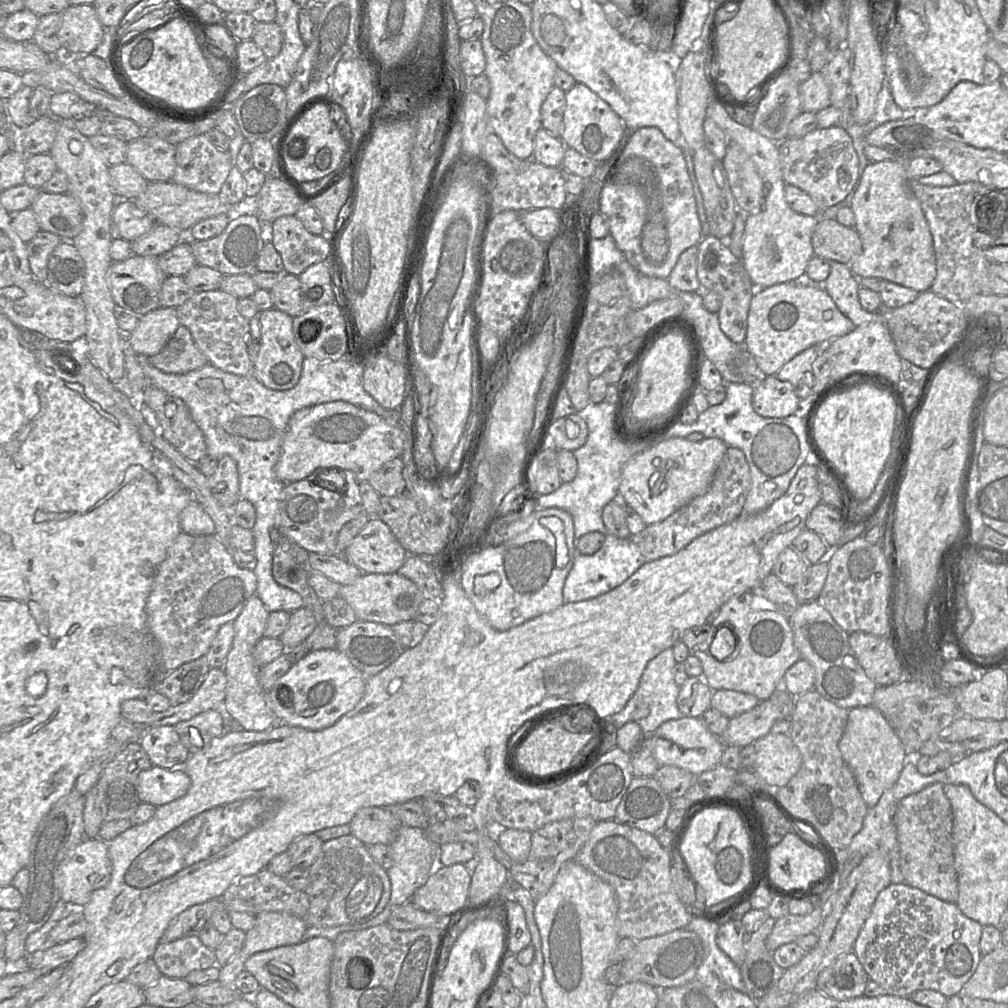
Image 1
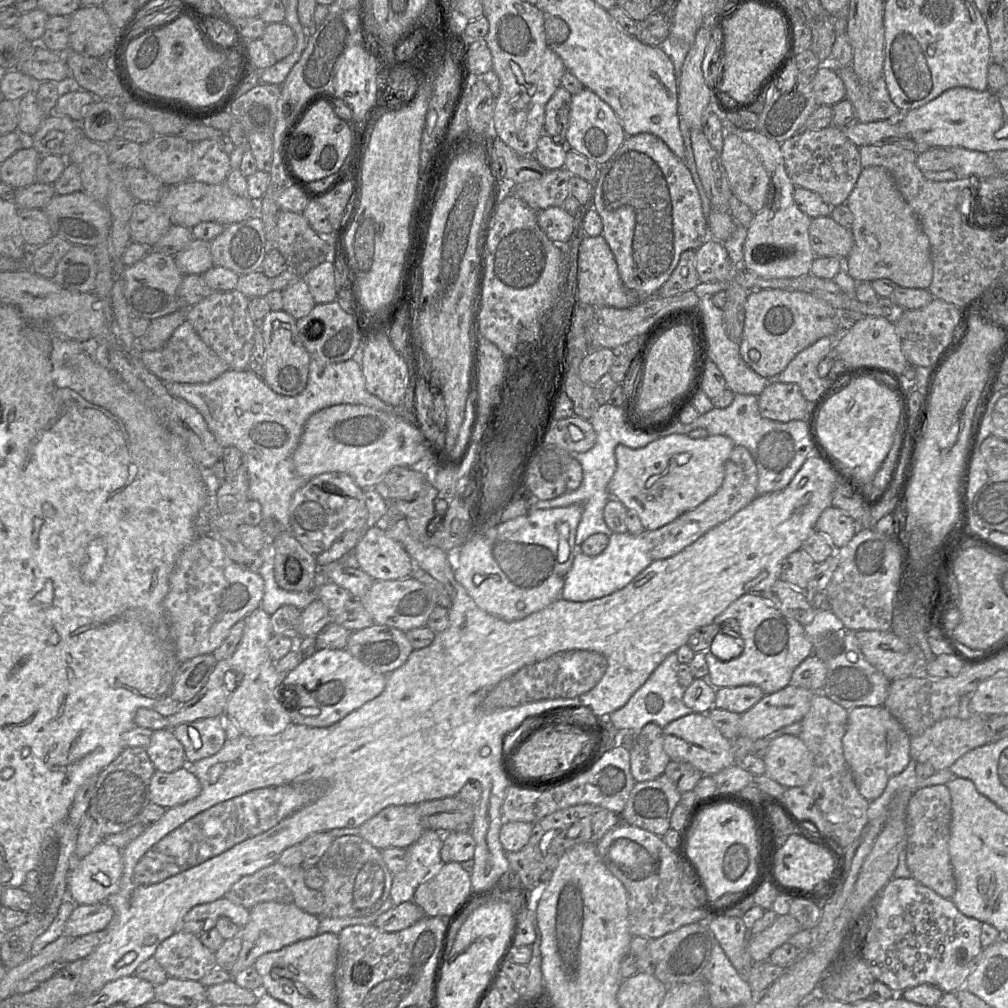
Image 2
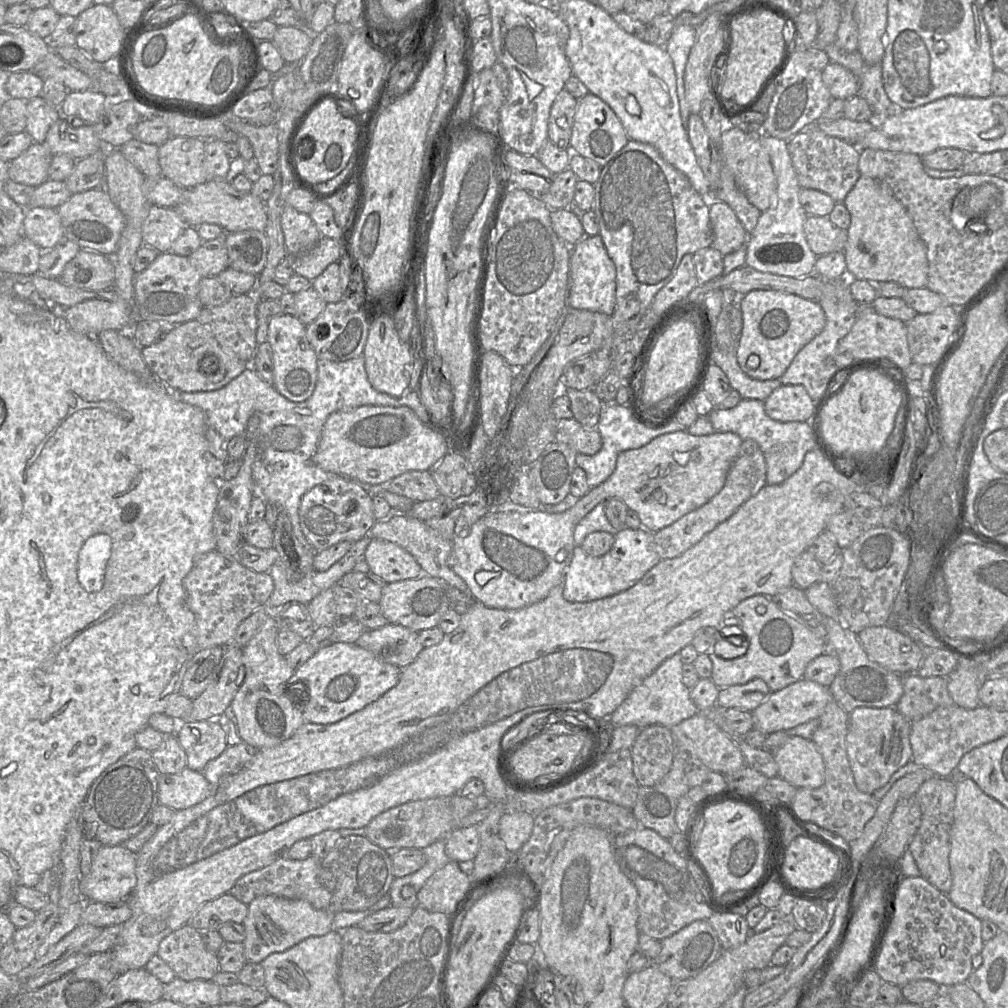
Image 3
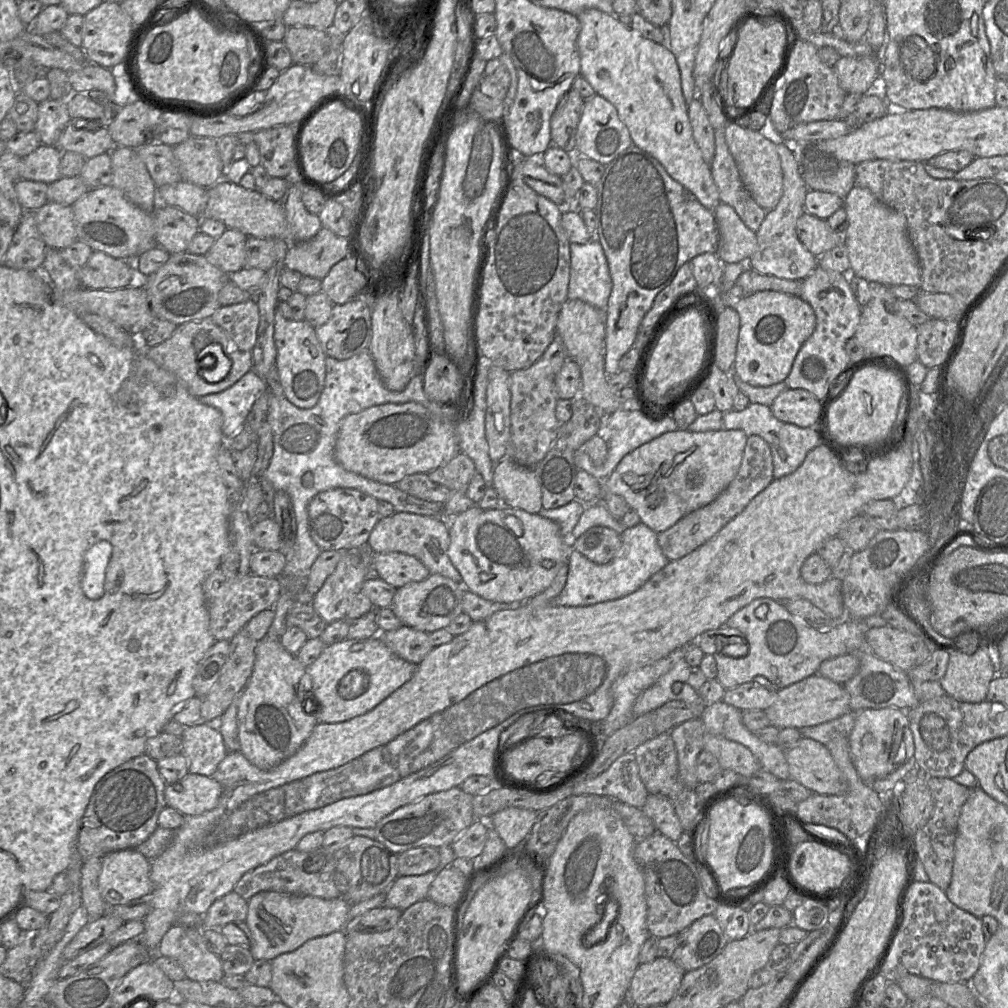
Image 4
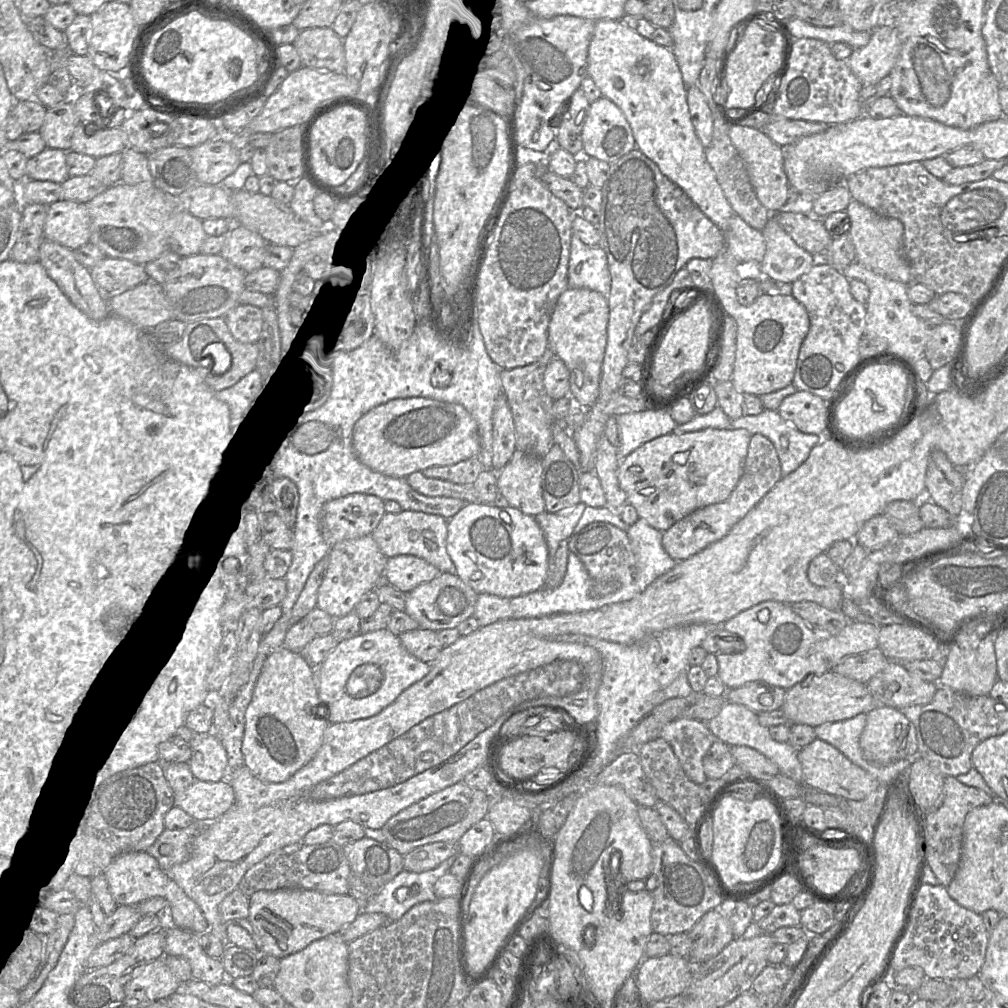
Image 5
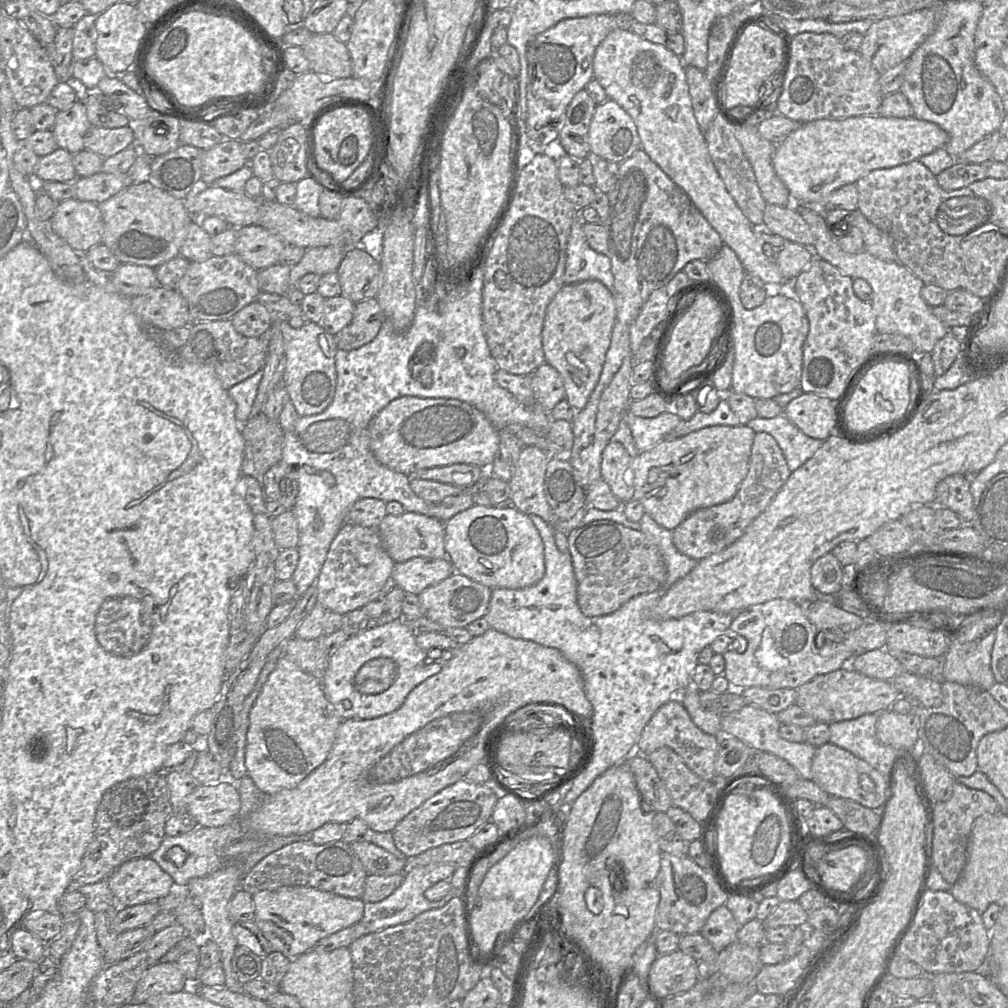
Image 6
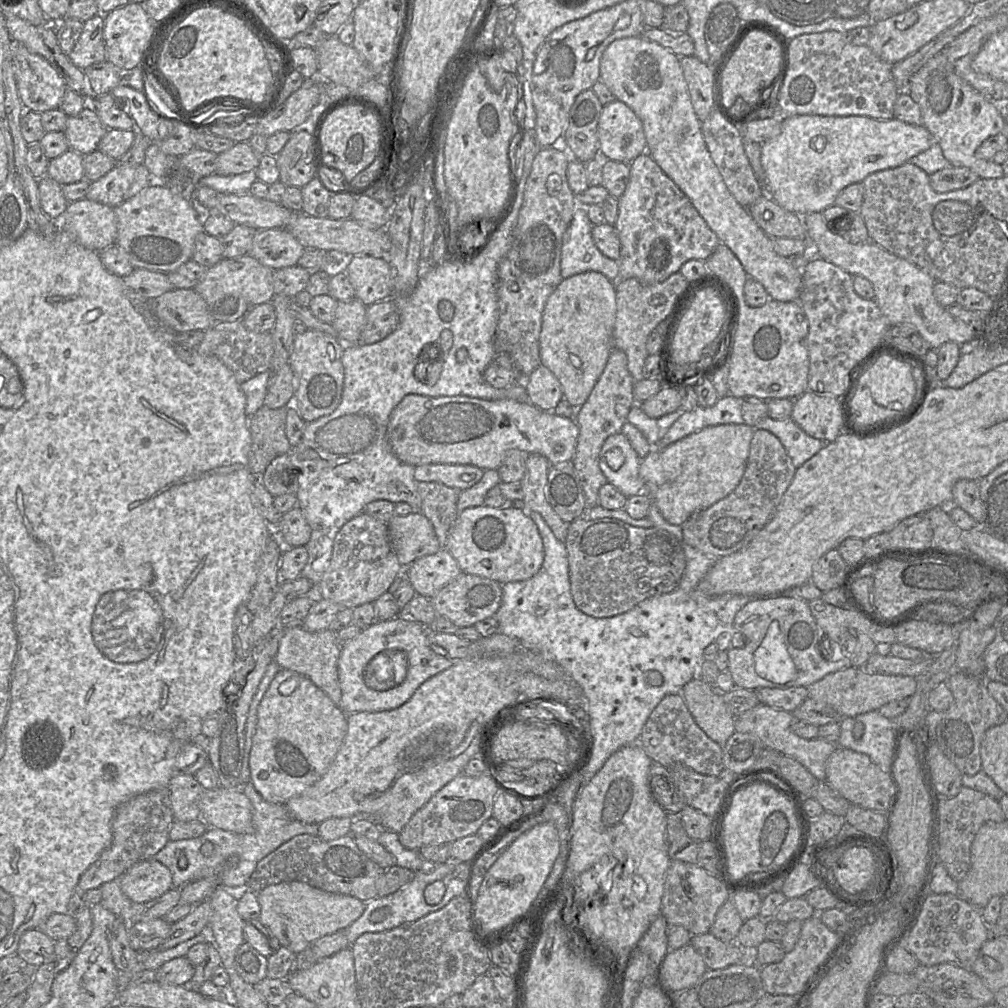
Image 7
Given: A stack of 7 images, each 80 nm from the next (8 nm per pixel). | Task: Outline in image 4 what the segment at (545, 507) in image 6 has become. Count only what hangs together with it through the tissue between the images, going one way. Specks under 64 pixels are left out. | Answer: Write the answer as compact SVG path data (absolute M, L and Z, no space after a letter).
M505 457L494 464L492 487L507 507L538 514L542 509L542 492L533 467Z

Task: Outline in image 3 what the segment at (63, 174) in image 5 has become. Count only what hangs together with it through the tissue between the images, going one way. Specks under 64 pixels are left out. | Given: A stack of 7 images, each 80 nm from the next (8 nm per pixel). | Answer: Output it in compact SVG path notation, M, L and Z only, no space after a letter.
M33 142L17 158L9 162L9 180L37 187L49 180L48 169L53 154L44 143Z

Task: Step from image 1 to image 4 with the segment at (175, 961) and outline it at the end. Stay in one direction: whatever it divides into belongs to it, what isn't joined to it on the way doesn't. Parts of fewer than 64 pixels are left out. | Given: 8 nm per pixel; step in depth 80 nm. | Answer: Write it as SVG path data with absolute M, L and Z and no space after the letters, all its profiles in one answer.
M173 925L156 952L177 961L189 980L218 982L225 975L220 957L206 947L201 928Z

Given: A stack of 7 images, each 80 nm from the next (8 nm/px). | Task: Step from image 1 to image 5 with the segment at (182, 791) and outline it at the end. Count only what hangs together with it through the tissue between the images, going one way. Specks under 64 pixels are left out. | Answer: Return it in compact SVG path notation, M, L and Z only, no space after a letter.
M194 780L183 792L173 793L174 805L181 808L203 827L220 818L233 805L235 794L227 780Z

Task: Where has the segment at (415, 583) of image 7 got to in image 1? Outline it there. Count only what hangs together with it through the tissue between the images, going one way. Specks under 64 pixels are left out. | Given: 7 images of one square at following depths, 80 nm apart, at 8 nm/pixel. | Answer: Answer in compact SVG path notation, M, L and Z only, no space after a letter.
M370 518L343 556L363 573L396 573L408 552L380 518Z

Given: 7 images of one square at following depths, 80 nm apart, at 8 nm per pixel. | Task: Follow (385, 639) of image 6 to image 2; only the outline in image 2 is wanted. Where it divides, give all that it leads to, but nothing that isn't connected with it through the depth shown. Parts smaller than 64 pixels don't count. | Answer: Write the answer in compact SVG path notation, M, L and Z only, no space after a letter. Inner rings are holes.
M325 648L317 650L313 655L304 659L294 670L289 672L277 688L276 695L288 709L293 724L310 727L328 727L342 720L349 713L360 708L366 702L377 697L385 688L387 675L373 671L347 649ZM282 689L288 690L288 702L281 699Z

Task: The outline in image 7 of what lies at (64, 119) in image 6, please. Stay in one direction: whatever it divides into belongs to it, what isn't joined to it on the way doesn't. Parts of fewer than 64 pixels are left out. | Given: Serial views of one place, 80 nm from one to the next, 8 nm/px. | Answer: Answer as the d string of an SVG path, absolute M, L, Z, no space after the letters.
M87 104L79 114L68 116L64 134L69 148L85 155L97 150L107 130L94 109Z

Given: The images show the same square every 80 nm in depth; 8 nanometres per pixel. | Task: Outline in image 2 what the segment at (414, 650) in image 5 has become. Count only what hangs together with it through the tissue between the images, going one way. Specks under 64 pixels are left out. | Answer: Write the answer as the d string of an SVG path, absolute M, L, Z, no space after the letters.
M376 623L352 631L346 649L373 671L382 674L399 668L414 650L404 631Z

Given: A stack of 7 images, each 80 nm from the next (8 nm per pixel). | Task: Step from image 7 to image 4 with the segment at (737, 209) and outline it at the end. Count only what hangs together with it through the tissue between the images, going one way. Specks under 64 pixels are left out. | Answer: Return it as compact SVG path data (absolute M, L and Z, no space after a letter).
M585 9L577 15L580 22L577 38L580 75L589 82L595 94L604 97L616 108L620 120L630 132L633 144L656 158L667 173L693 193L703 206L714 210L720 203L719 191L713 180L710 164L703 159L693 137L676 58L662 43L656 43L643 37L638 31L626 28L618 17L597 9Z

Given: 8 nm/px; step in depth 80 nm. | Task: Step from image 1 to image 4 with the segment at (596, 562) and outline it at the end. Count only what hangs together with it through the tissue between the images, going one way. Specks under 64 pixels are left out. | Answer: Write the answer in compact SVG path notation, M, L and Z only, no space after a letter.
M640 522L631 528L626 528L620 536L622 540L621 548L613 560L607 564L593 563L580 552L574 549L570 550L567 581L562 592L553 600L554 605L569 607L590 606L623 598L640 589L652 575L660 571L669 563L669 559L664 555L658 544L658 533L650 529L644 523Z

